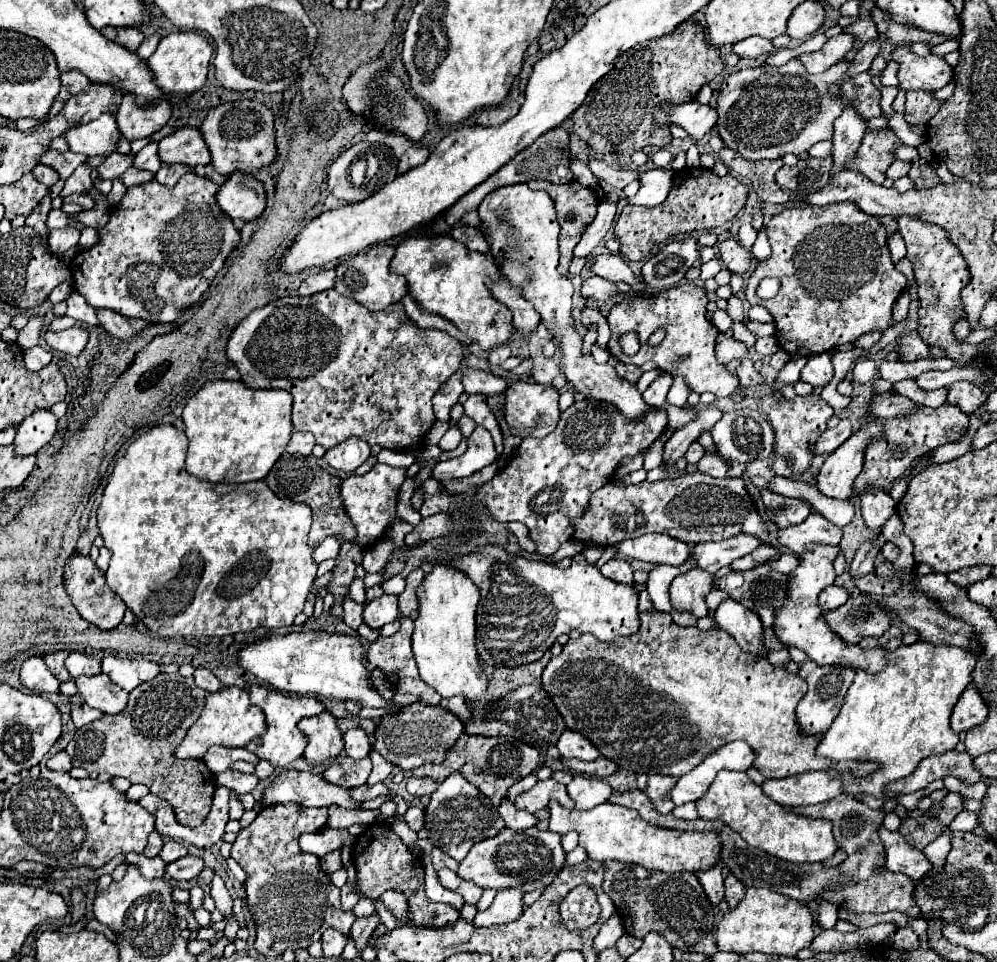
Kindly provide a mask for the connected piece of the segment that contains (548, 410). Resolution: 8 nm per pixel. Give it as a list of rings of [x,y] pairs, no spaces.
[[[516,381],[508,387],[506,391],[506,403],[504,403],[504,419],[514,435],[520,437],[544,437],[548,435],[560,417],[558,409],[558,389],[554,385],[540,385],[540,383],[526,383],[526,381]]]

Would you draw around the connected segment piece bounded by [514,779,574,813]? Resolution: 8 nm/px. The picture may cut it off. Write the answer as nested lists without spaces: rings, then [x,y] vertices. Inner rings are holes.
[[[554,779],[548,781],[538,781],[530,791],[522,793],[516,797],[516,807],[528,811],[528,813],[536,813],[540,809],[546,809],[550,799],[556,799],[560,805],[564,805],[566,809],[574,809],[572,799],[566,793],[566,787]]]

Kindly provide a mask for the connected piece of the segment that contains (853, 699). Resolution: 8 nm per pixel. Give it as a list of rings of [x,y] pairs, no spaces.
[[[916,641],[892,651],[882,671],[856,671],[846,703],[832,727],[824,733],[816,755],[838,761],[876,761],[880,769],[864,779],[842,773],[844,793],[880,797],[886,783],[912,775],[922,759],[942,751],[952,751],[958,743],[958,735],[950,729],[950,715],[958,697],[972,681],[974,665],[976,659],[966,649]]]

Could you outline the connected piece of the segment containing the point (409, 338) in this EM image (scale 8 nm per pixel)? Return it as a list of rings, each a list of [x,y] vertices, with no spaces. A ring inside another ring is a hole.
[[[328,289],[310,297],[282,297],[282,299],[274,299],[268,305],[264,305],[262,309],[252,311],[252,315],[248,315],[230,335],[228,341],[228,359],[238,367],[242,381],[252,387],[252,389],[286,389],[292,393],[294,397],[294,409],[292,409],[292,425],[294,431],[310,431],[316,437],[316,443],[332,449],[336,445],[340,445],[344,439],[348,437],[358,437],[358,439],[366,439],[366,443],[372,445],[380,445],[382,449],[392,449],[392,451],[406,451],[412,445],[420,447],[426,441],[428,431],[432,429],[436,417],[432,411],[432,397],[436,395],[436,391],[450,379],[450,375],[454,375],[460,367],[460,359],[462,359],[462,343],[458,343],[458,339],[450,337],[446,331],[438,331],[438,329],[420,329],[412,319],[408,319],[404,305],[402,303],[394,303],[392,307],[384,309],[384,311],[376,311],[376,315],[368,313],[366,307],[362,307],[360,303],[342,297],[338,291]]]

